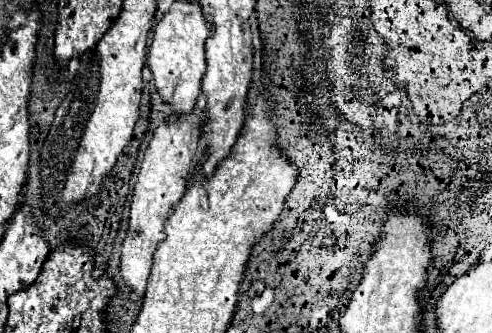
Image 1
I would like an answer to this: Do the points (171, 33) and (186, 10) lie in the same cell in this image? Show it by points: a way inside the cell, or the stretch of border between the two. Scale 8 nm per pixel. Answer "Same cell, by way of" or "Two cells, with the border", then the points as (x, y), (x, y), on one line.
Same cell, by way of (166, 26), (177, 7)

